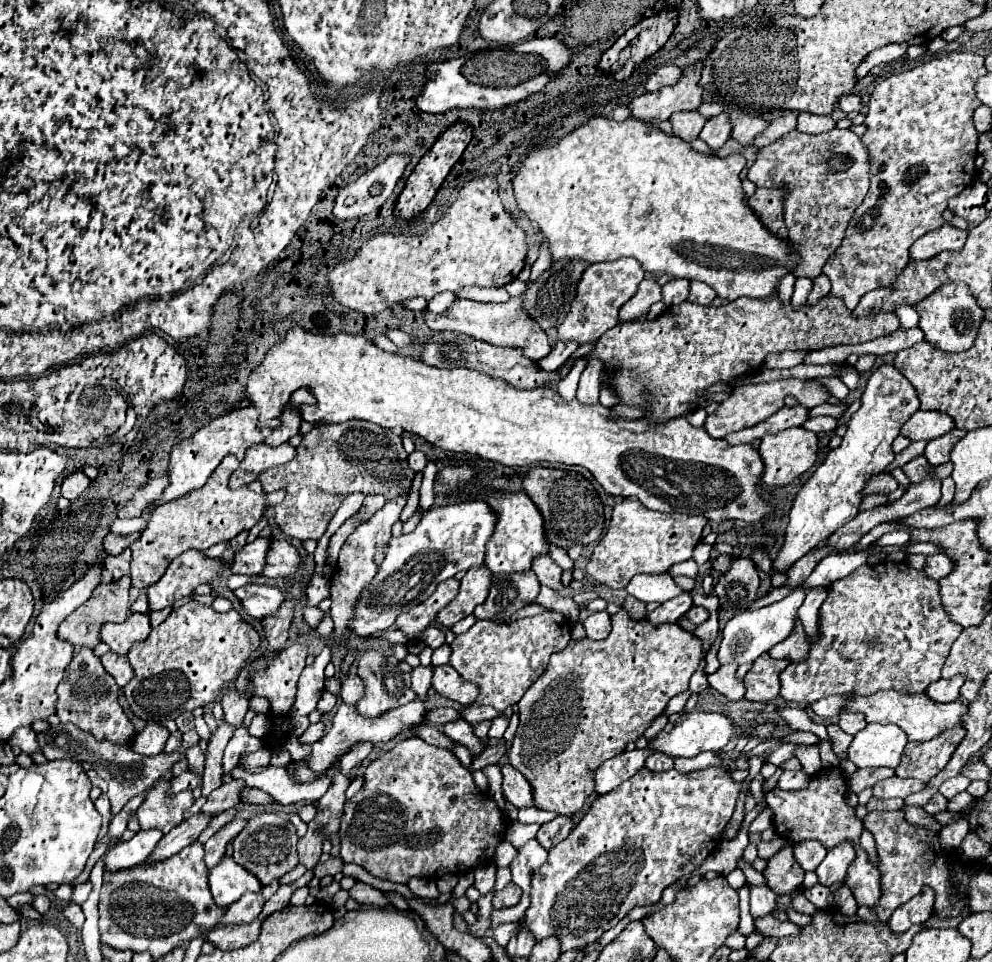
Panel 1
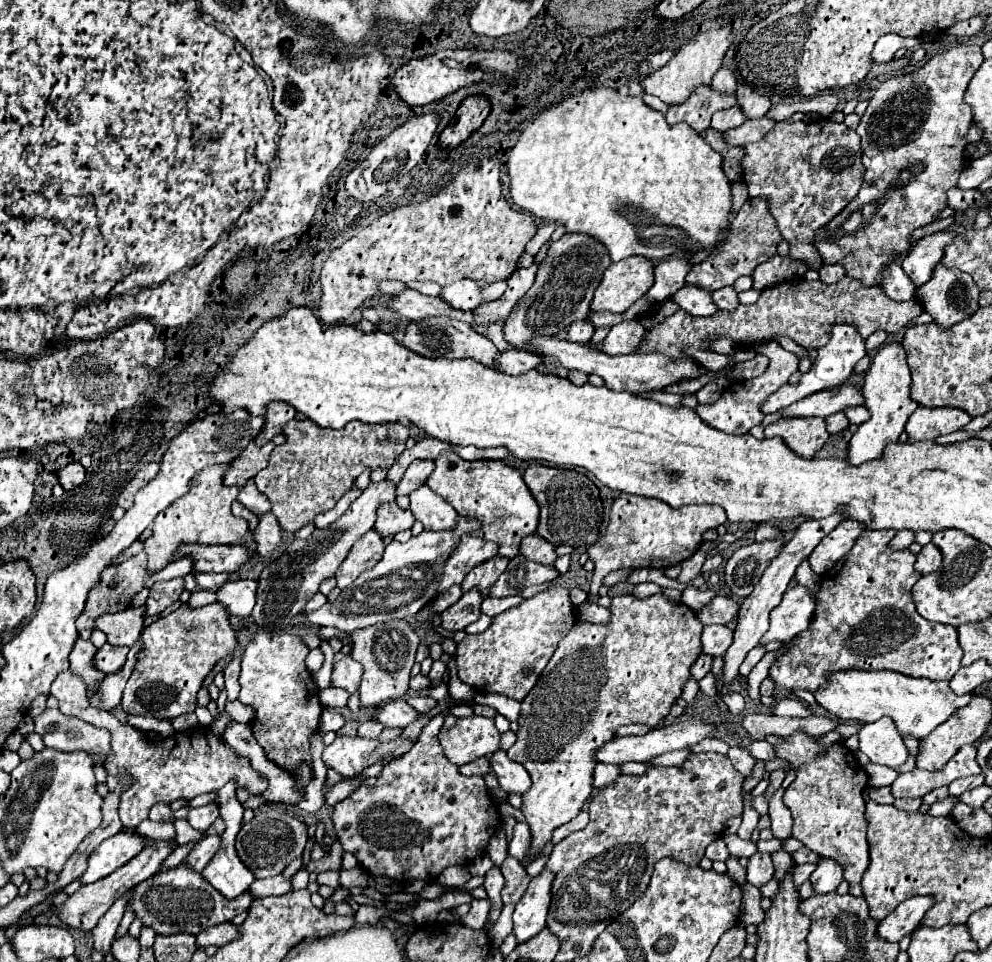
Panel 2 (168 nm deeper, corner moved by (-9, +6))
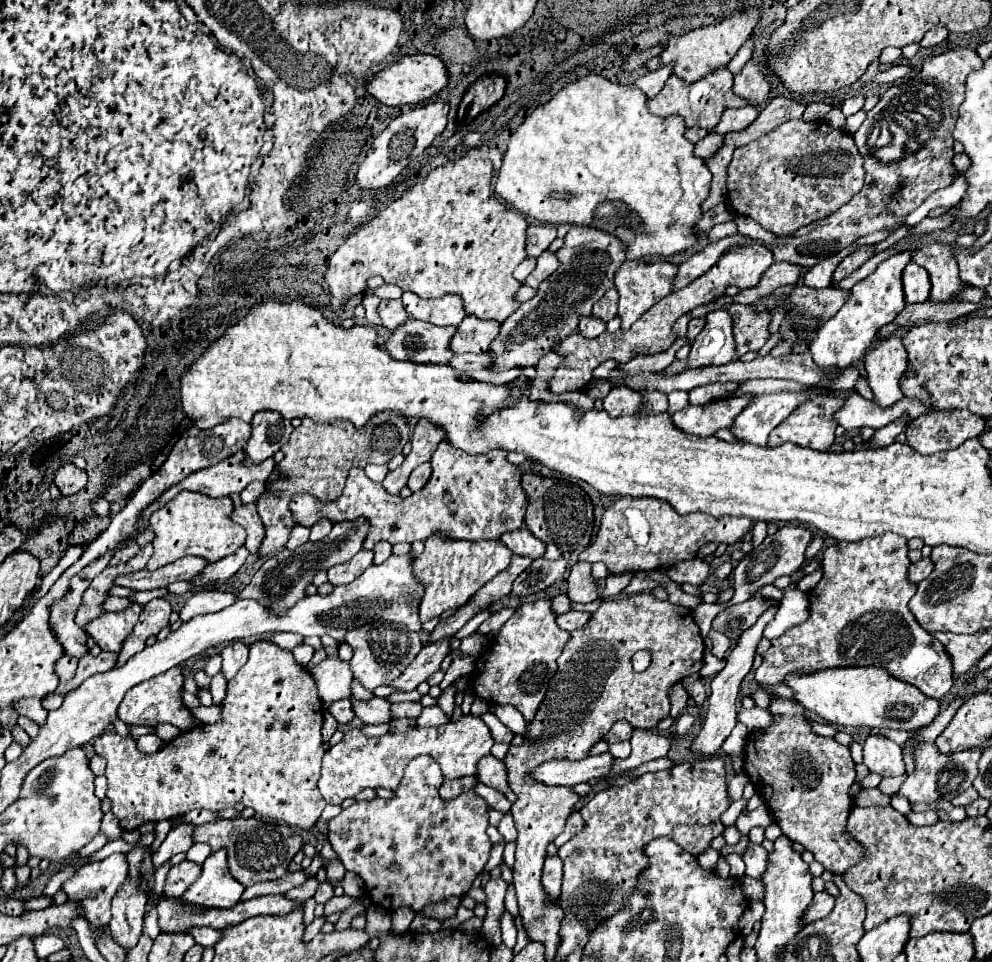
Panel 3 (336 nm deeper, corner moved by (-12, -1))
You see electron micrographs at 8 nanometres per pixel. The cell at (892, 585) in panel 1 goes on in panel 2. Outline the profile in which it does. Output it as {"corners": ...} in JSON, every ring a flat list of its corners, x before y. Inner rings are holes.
{"corners":[[892,529,888,530,866,530,857,537,853,549,841,559,837,561,837,565,833,569,829,569,829,573,825,573,821,577,821,589,817,591,817,597,815,597,815,613,813,613,813,619,809,623,809,627,799,633,797,637,793,637,791,641,785,641,783,647,789,647,785,653,777,653,777,659,773,661,773,665,769,667,769,677,773,681,777,681,777,685,785,687,785,689,809,689,809,691,815,691,819,685,825,685,825,675,829,673,835,673,835,671,845,671,845,669,865,669,865,671,883,671,883,669,889,669,889,671,899,671,903,675,909,675,909,677,925,677,925,679,931,679,931,681,951,681,953,675,959,671,961,667,961,647,957,643,957,633,955,633,955,627,951,625,939,625,939,623,927,623,927,619,919,617,919,613,915,611,915,603,913,603,913,597,911,597,911,587,917,583,917,579,921,575,915,573,915,555,909,551,909,549,901,549,901,551,893,551,889,547,889,543,895,536,896,531]]}

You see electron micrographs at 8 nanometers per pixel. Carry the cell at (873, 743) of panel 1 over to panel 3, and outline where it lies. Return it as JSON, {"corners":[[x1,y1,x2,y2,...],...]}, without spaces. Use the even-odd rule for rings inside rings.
{"corners":[[872,734,864,742,864,764,870,772,880,776,900,776,904,774,902,750,890,738,882,734]]}

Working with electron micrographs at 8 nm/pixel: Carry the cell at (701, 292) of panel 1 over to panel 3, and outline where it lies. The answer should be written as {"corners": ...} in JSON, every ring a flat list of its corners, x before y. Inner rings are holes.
{"corners":[[738,302,728,304,726,312,734,320,734,340,736,340,738,354,746,354,750,350,758,352,770,338,768,312,764,310,764,312,756,314,756,312,752,312,750,306,744,306]]}

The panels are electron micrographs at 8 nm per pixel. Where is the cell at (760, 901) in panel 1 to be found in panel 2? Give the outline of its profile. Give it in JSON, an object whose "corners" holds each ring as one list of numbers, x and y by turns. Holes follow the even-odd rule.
{"corners":[[757,851,753,857,749,857,749,865,747,865,747,881,755,887,765,885,767,881,771,881,775,875,773,863,771,863,771,853,761,853]]}

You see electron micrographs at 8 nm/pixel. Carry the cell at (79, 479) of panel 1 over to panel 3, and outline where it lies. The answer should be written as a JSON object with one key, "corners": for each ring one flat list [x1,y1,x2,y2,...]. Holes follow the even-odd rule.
{"corners":[[64,464,54,474,54,484,58,486,58,490,64,496,70,496,70,494,80,492,86,486,86,482,88,482,86,472,80,470,80,468,76,468,74,464]]}

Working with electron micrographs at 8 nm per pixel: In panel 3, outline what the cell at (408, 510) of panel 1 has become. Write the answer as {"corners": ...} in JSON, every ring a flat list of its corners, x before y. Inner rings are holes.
{"corners":[[378,542,378,544,374,546,374,564,382,564,390,554,392,554,392,544,388,544,388,542]]}

